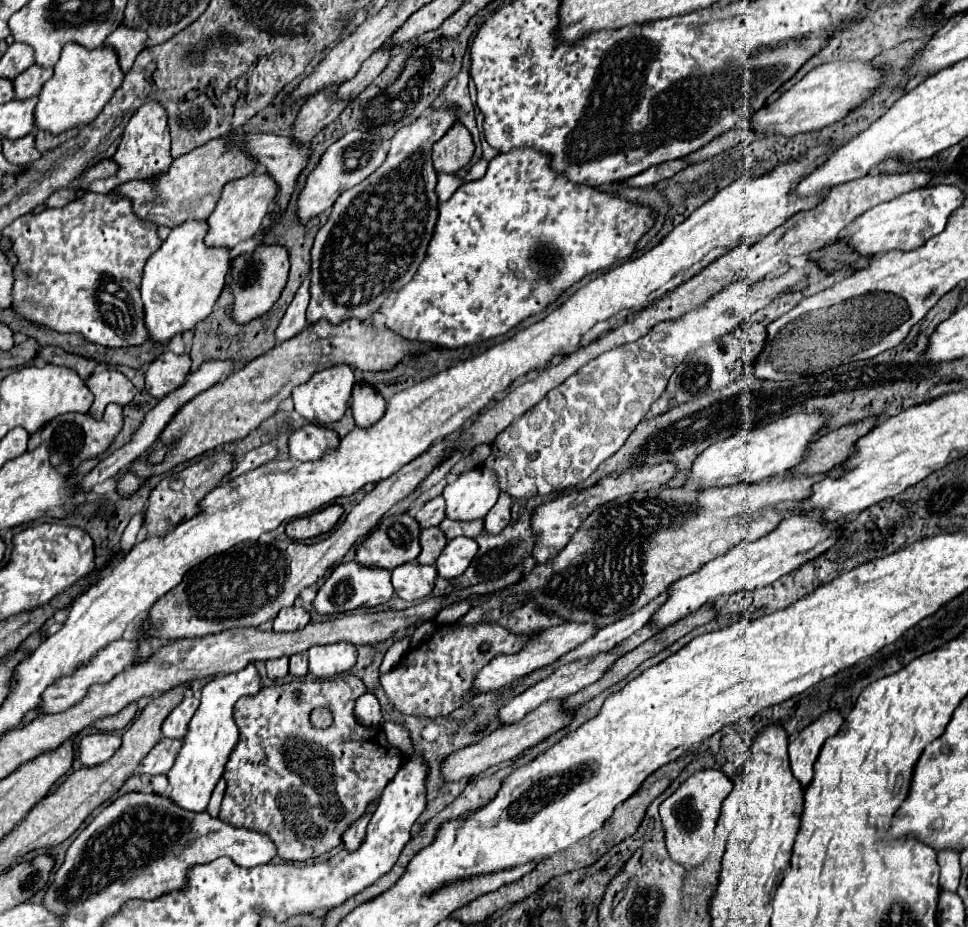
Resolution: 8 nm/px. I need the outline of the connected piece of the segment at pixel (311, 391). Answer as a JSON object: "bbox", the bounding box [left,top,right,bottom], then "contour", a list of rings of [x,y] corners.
{"bbox":[292,365,354,425],"contour":[[[334,365],[330,369],[318,371],[312,375],[312,379],[300,387],[296,387],[292,391],[292,399],[294,399],[294,407],[296,411],[314,425],[330,425],[342,419],[342,415],[348,409],[348,401],[352,397],[352,389],[354,389],[354,371],[348,365]]]}

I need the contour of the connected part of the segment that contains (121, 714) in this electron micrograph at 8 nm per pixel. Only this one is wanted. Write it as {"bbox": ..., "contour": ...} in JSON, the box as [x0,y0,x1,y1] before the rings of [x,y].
{"bbox":[94,703,138,731],"contour":[[[132,703],[128,707],[124,707],[122,711],[118,711],[116,715],[110,715],[110,717],[104,717],[104,719],[98,719],[94,725],[96,729],[100,731],[120,731],[124,727],[128,727],[128,723],[132,723],[132,719],[136,717],[136,711],[138,711],[138,703]]]}

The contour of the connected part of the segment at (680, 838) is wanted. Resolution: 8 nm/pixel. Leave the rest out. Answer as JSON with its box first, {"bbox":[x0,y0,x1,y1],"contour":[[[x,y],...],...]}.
{"bbox":[660,769,732,865],"contour":[[[700,769],[692,773],[670,797],[662,801],[660,817],[666,833],[666,849],[676,863],[700,865],[708,857],[722,801],[728,797],[732,787],[732,781],[722,771]]]}

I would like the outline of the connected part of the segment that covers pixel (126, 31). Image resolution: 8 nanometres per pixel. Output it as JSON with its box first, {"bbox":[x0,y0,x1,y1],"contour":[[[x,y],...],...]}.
{"bbox":[104,25,146,73],"contour":[[[120,25],[106,37],[104,45],[116,51],[116,55],[120,57],[122,71],[128,73],[136,55],[144,49],[144,41],[146,41],[146,33],[142,29],[130,29],[126,25]]]}

